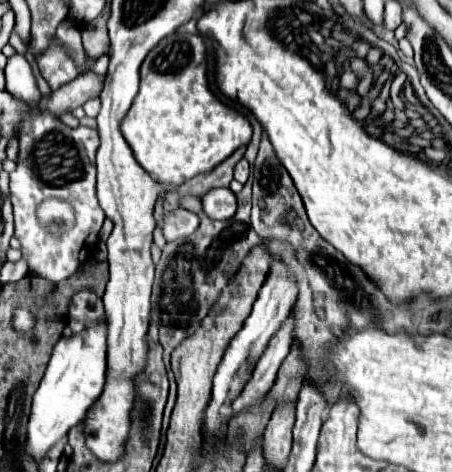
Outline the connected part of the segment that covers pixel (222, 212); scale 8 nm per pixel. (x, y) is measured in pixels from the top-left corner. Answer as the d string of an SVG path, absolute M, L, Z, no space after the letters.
M214 188L202 198L202 208L212 220L228 220L236 212L236 196L230 188Z

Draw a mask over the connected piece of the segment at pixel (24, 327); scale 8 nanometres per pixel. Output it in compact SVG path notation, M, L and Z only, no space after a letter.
M15 310L12 324L16 331L20 333L26 333L30 331L36 321L34 314L28 310Z

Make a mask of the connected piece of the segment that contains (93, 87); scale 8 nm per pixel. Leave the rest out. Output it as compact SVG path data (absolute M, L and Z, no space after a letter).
M92 70L86 74L80 74L72 82L54 90L50 96L42 96L42 100L38 102L38 108L50 110L54 116L72 112L74 108L82 106L86 100L94 98L102 90L102 80L104 78L94 74Z

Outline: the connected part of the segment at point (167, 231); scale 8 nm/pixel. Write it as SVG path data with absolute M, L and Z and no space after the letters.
M184 208L174 210L172 214L166 216L166 222L164 222L164 228L162 228L166 242L178 240L182 236L190 236L198 228L198 222L200 220L194 212L188 212Z

